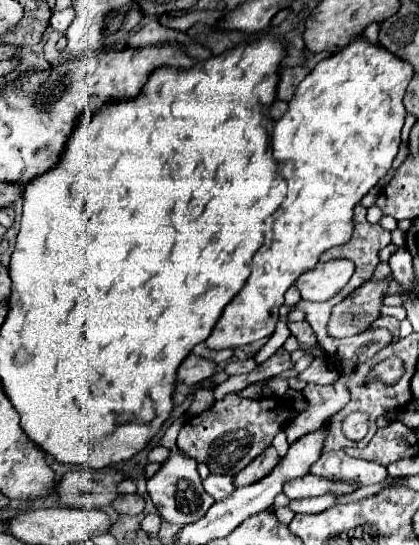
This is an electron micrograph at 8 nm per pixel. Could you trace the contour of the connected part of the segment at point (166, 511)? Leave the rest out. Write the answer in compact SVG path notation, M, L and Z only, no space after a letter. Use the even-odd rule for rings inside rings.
M177 421L173 425L169 425L169 429L165 431L161 445L165 445L167 449L171 449L171 457L163 463L163 467L159 469L157 475L153 475L147 481L147 491L155 503L155 507L159 509L161 517L169 523L177 523L177 525L187 525L187 523L195 523L197 519L201 519L207 509L215 503L215 499L211 495L205 493L203 485L201 485L201 477L197 473L197 461L193 459L185 459L185 455L181 455L181 451L177 451L175 441L177 441L177 433L183 427L183 423L179 425Z

